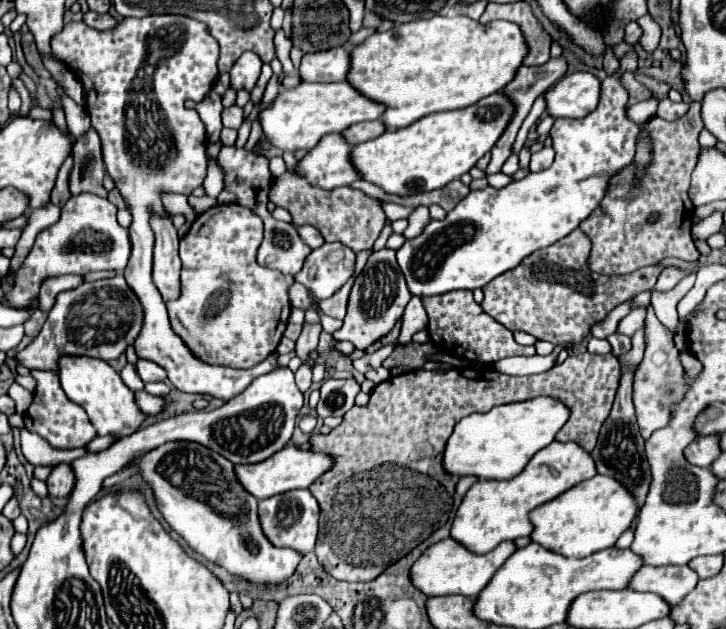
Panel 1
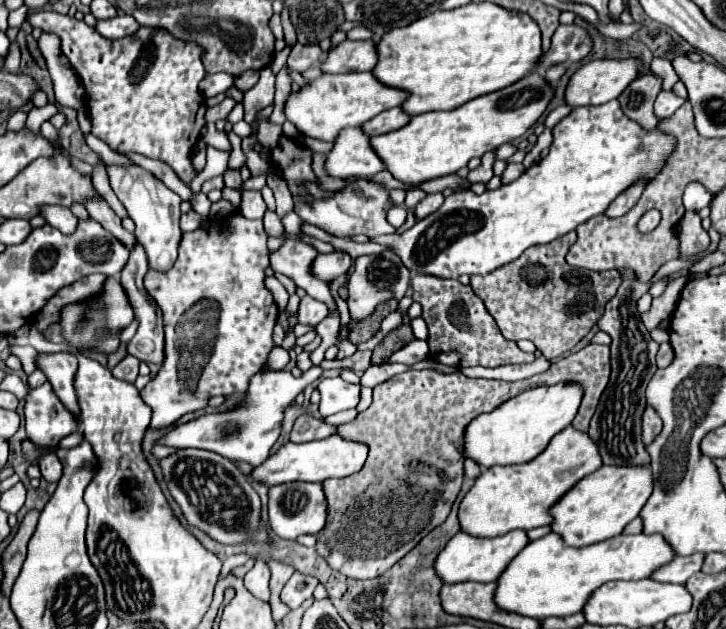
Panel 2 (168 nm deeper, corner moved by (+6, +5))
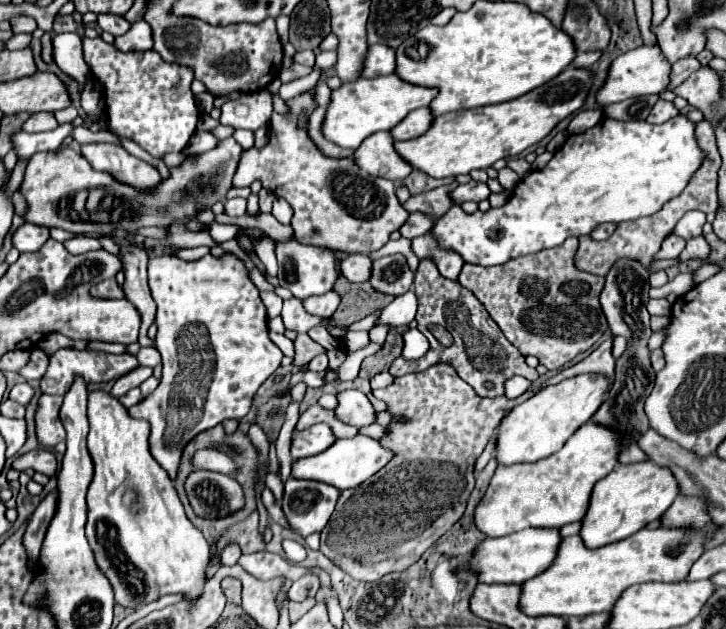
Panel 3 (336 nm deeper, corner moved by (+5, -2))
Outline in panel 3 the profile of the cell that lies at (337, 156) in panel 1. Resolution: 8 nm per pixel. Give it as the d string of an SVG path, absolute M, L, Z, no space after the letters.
M379 131L369 135L355 149L353 159L359 169L381 179L397 181L411 173L411 165L405 165L405 161L397 157L393 149L393 137L389 137L389 131Z

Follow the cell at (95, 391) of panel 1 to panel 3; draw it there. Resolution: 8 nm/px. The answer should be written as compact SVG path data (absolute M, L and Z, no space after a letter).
M107 391L89 393L89 437L87 447L95 465L93 481L87 491L87 539L95 561L115 591L115 603L135 611L139 605L157 601L163 595L181 593L185 601L195 603L203 595L207 569L213 563L213 553L199 529L185 517L183 505L173 489L167 471L149 453L149 421L135 419L127 407Z

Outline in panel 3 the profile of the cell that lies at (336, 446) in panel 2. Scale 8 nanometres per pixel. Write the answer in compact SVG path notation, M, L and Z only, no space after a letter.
M355 435L351 439L337 439L329 449L325 449L319 455L305 457L305 459L295 459L291 467L291 477L293 479L307 479L307 481L321 481L327 485L337 487L339 491L357 487L365 479L369 479L373 473L377 473L387 461L391 453L389 449L383 449L379 441L365 437L365 435Z

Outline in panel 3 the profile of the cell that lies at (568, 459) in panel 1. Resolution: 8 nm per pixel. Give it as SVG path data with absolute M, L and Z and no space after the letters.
M589 421L581 425L567 439L567 443L547 459L511 467L499 465L491 477L487 493L475 507L473 519L477 529L487 537L503 537L527 527L559 529L567 523L581 521L587 511L593 485L597 479L613 471L617 463L617 449L621 449L617 433L609 433L601 425L593 425Z

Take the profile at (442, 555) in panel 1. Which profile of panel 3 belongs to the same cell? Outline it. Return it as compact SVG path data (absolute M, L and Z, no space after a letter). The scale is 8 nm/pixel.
M525 529L519 533L511 533L499 539L485 539L481 541L469 561L467 571L477 575L479 583L505 583L505 585L519 585L539 573L543 573L555 557L559 545L559 529Z

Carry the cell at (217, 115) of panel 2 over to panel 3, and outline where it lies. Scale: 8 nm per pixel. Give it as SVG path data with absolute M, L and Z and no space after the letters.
M267 89L255 91L255 93L243 93L235 101L227 101L221 107L221 123L231 125L235 129L249 129L255 131L259 127L267 127L271 113L273 113L273 103L271 95Z

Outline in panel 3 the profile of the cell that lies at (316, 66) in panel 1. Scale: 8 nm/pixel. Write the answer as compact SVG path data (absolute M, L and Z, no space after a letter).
M369 45L361 67L361 77L389 75L393 73L393 69L395 69L395 51L385 45Z

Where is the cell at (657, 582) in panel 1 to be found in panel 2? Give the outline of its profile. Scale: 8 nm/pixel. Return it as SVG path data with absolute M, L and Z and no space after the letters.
M690 554L690 556L676 556L670 564L658 568L652 578L658 582L672 582L672 584L686 584L686 580L700 572L706 554Z

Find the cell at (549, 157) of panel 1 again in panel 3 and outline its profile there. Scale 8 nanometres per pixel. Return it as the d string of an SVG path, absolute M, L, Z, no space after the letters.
M504 167L498 171L498 177L504 189L512 190L519 181L518 175L510 168Z

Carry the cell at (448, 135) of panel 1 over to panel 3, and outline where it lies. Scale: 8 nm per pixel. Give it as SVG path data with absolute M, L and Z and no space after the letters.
M567 67L559 77L555 77L553 81L549 81L545 85L541 85L541 89L533 89L533 91L517 97L517 101L505 101L505 105L487 105L487 107L481 107L481 109L467 109L467 111L445 113L445 115L437 117L431 123L427 133L419 135L415 139L409 139L409 141L395 141L395 151L413 169L419 169L419 171L427 173L429 177L437 177L437 179L439 177L455 177L459 173L469 173L473 169L487 169L495 161L499 161L503 157L519 155L527 147L531 147L537 141L541 141L561 119L565 119L567 115L575 113L583 105L589 87L591 87L591 73L589 73L589 69Z

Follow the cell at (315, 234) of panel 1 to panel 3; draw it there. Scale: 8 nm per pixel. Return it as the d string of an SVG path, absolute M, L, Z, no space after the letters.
M282 198L275 199L273 202L273 211L275 219L283 225L289 225L291 223L291 218L293 216L293 210L291 206Z

